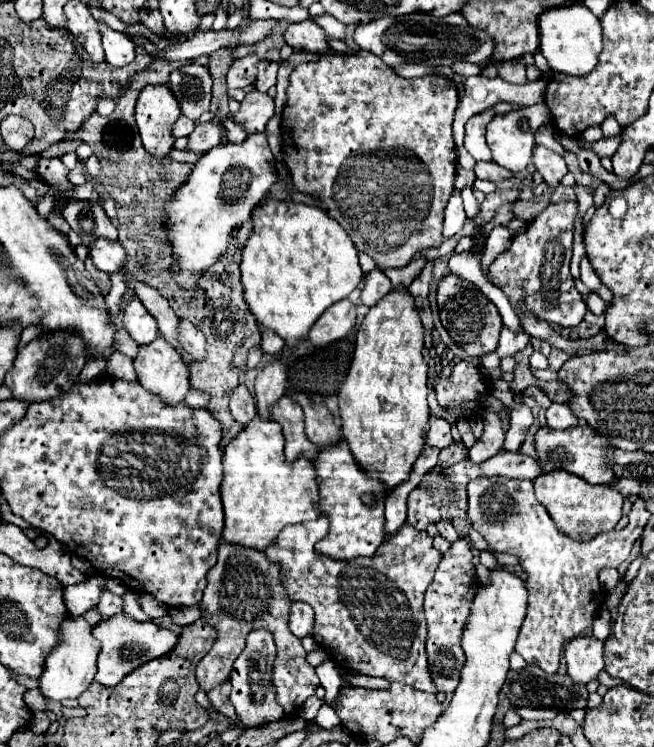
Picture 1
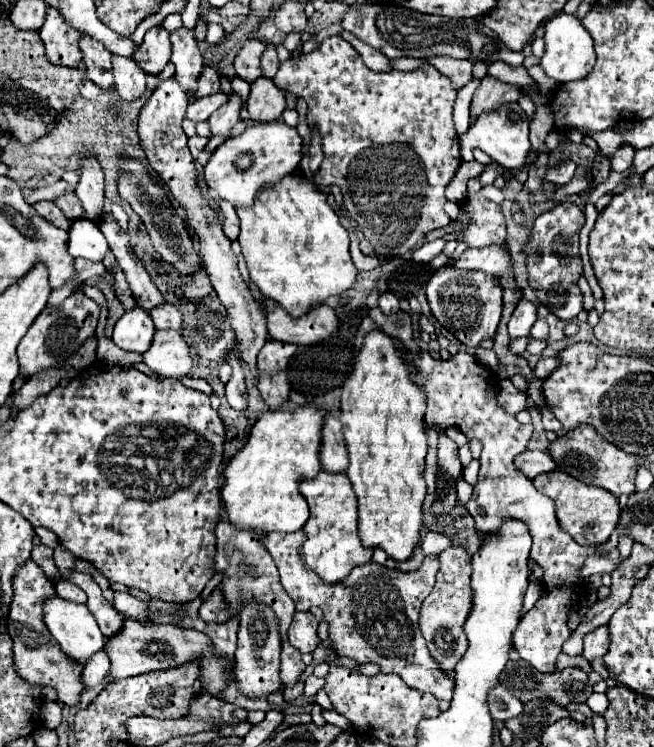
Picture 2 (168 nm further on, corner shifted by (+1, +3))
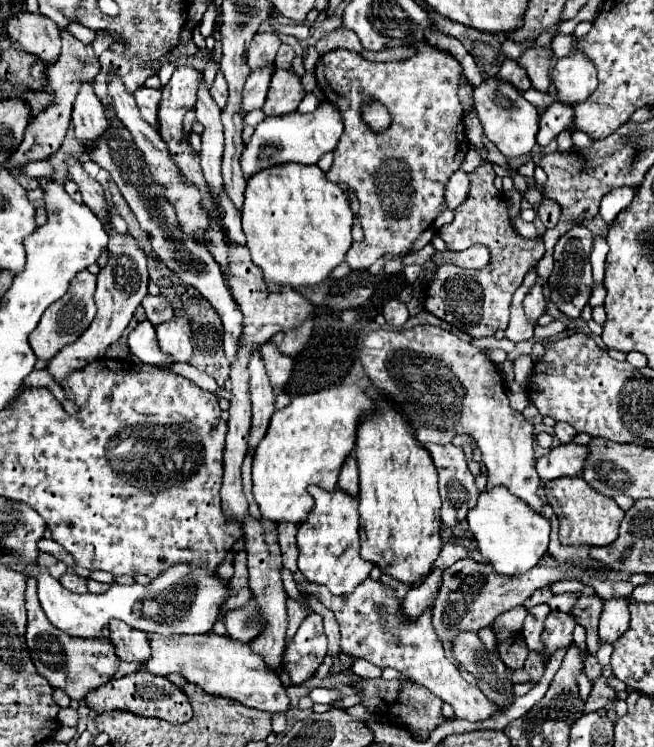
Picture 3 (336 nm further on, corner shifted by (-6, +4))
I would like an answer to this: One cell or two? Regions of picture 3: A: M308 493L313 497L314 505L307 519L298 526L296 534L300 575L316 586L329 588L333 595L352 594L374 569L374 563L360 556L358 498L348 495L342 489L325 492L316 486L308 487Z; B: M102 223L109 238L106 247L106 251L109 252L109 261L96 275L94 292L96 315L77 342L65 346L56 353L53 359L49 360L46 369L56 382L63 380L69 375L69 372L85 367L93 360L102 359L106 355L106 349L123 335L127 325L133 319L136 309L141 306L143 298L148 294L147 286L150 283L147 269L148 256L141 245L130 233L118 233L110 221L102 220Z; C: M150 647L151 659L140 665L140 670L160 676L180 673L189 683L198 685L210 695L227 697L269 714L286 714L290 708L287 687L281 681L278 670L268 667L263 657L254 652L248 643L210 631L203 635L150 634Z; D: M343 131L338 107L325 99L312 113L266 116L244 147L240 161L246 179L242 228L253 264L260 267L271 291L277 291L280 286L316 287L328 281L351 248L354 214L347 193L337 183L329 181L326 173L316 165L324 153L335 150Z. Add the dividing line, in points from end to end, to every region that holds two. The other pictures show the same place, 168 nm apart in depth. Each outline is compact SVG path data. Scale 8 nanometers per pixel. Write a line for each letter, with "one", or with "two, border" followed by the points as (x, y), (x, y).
A: one
B: one
C: one
D: two, border (315, 164), (304, 164), (294, 161), (282, 162), (258, 170), (248, 180)

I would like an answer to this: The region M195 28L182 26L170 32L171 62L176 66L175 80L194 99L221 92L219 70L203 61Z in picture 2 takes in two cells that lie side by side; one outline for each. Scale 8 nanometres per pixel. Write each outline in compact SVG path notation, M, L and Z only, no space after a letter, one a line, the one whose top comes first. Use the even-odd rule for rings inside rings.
M182 26L170 32L171 62L176 66L175 80L192 97L197 88L197 78L207 62L203 61L199 42L194 34L195 28Z
M206 64L202 67L202 72L199 73L197 78L197 88L195 88L192 98L205 98L212 94L217 94L217 92L221 92L220 77L219 70Z

